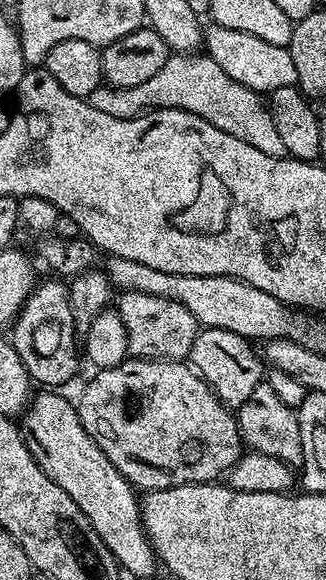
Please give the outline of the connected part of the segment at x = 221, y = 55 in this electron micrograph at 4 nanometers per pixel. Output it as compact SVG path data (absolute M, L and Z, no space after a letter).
M212 22L207 25L202 36L203 47L234 82L246 86L250 90L261 94L270 94L274 90L293 87L296 83L297 73L287 48L274 46L274 42L266 42L263 38L254 38L254 34L242 34L242 30L230 30L226 26Z

